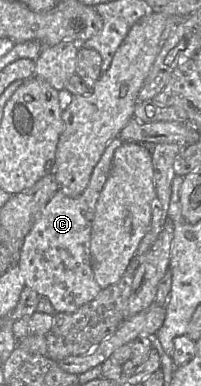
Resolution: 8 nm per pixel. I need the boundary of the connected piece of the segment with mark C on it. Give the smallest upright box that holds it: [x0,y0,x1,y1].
[18,137,123,313]

